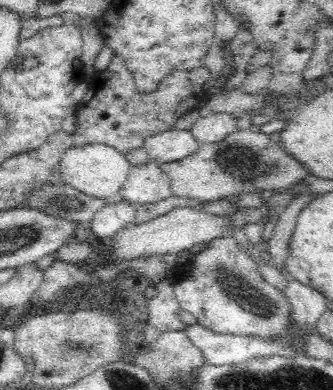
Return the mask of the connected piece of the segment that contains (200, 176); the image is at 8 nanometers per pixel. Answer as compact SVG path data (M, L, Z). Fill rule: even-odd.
M250 128L245 130L236 130L229 133L218 143L203 143L200 147L188 157L162 163L160 170L168 175L171 180L172 194L178 197L200 199L202 201L214 201L222 197L237 196L245 193L258 194L260 191L266 194L282 192L284 189L290 189L292 185L307 182L310 179L308 169L304 163L299 163L292 154L284 150L284 144L280 143L276 137L262 132L254 132Z

